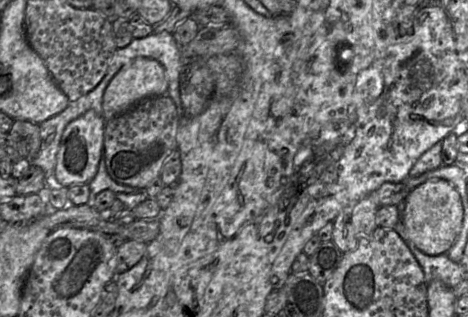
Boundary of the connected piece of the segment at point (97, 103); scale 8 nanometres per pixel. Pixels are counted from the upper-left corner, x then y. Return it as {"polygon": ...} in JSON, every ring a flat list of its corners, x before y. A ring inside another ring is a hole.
{"polygon":[[110,77,107,84,97,93,98,96,96,99,94,97,94,102,84,108,80,108,80,106,75,106,75,101,70,101,66,109,61,113,39,124,41,148,38,155,30,161,32,165,40,167,45,172,46,186,55,183,54,169,56,165,56,157,66,126,88,110,94,110,97,114,103,116,103,96,112,79,113,77]]}

